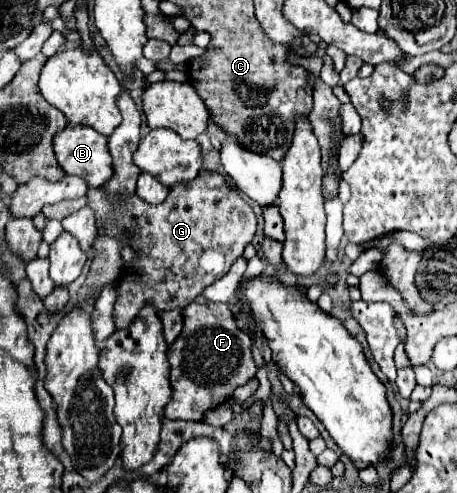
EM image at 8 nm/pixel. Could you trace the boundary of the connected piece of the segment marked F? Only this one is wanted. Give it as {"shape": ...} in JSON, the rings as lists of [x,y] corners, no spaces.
{"shape":[[[200,304],[182,310],[184,328],[168,350],[172,368],[172,400],[164,410],[170,420],[198,422],[204,414],[226,402],[238,386],[244,386],[256,374],[256,364],[250,352],[250,336],[236,326],[228,304]]]}

